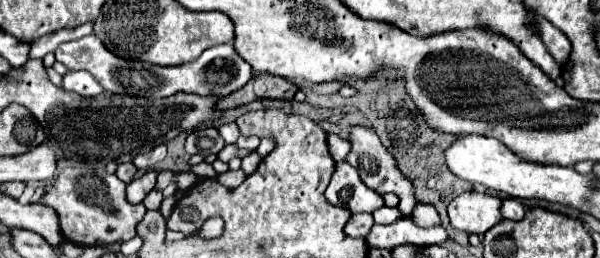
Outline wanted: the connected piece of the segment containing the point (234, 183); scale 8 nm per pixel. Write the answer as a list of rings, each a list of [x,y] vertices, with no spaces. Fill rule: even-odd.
[[[235,170],[235,172],[225,172],[225,174],[219,174],[215,180],[219,182],[219,184],[223,184],[223,186],[227,186],[227,188],[237,188],[243,180],[247,178],[247,174],[243,172],[243,170]]]

